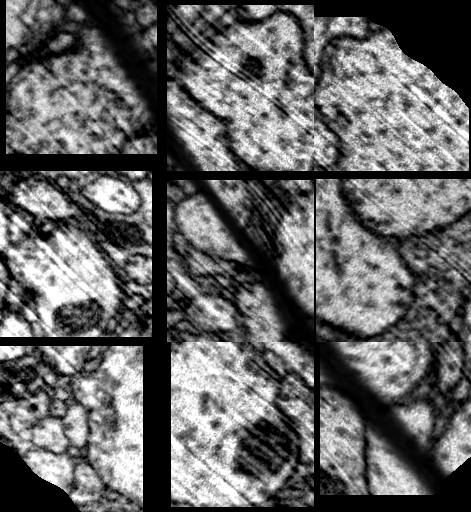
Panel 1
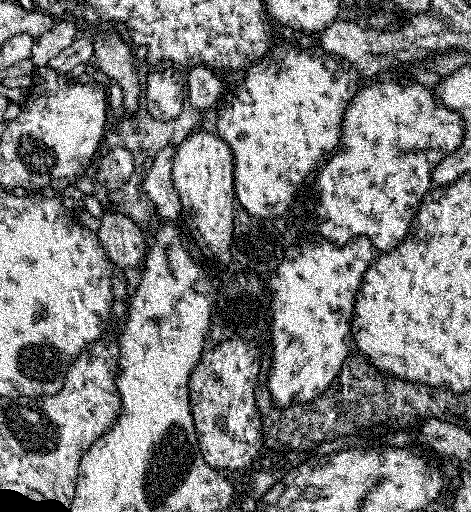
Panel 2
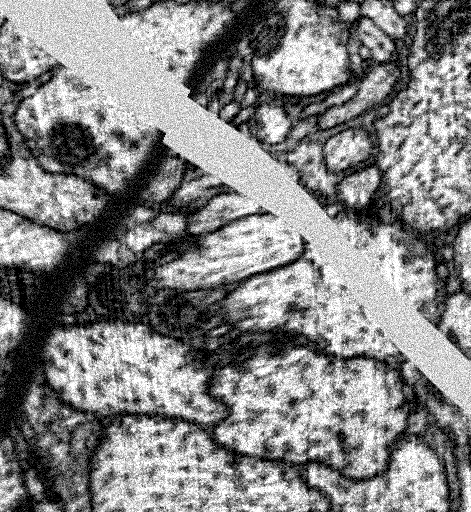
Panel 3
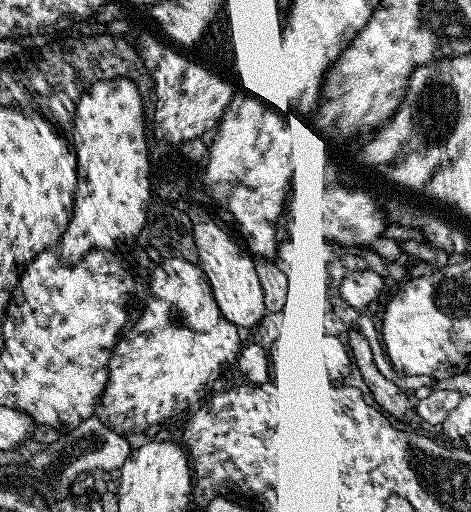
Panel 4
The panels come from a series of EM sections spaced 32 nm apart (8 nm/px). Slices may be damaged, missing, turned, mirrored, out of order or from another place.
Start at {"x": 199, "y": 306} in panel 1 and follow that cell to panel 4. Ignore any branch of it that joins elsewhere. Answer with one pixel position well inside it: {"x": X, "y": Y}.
{"x": 343, "y": 217}

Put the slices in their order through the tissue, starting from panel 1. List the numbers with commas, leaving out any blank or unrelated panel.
1, 2, 3, 4

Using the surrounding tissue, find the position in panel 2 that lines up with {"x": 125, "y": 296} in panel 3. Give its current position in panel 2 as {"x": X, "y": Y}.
{"x": 244, "y": 295}

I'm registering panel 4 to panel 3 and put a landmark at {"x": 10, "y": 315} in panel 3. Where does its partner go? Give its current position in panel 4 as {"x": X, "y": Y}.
{"x": 197, "y": 21}

